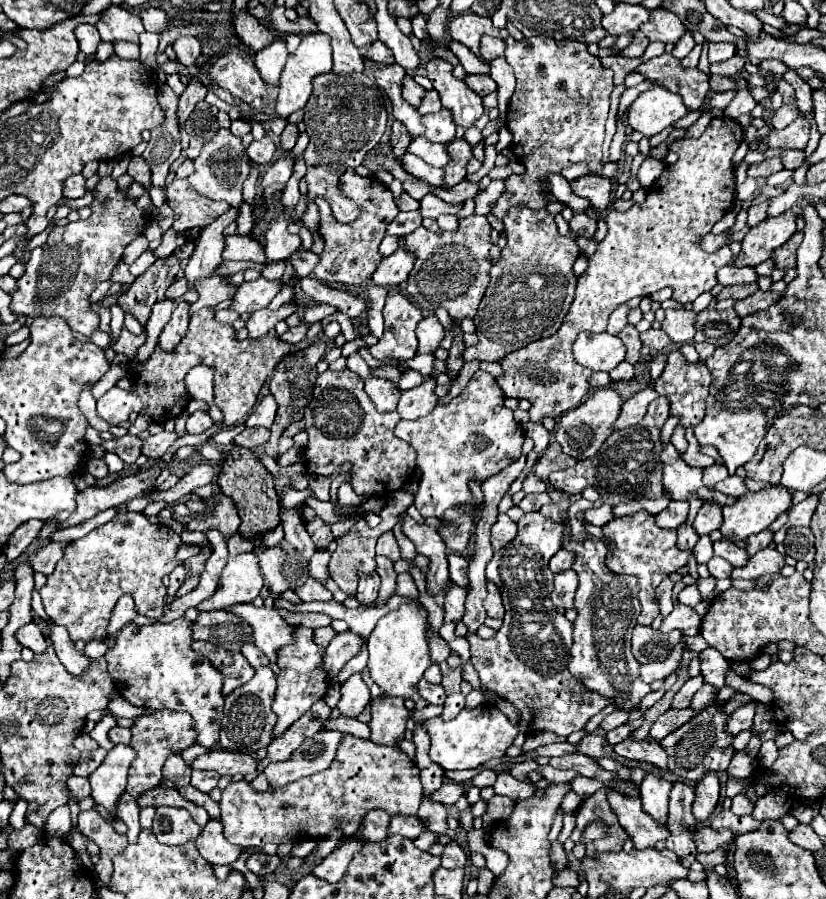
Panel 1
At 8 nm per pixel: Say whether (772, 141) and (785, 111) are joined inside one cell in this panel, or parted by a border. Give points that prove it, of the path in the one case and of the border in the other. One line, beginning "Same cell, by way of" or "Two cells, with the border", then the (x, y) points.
Two cells, with the border (773, 129), (782, 129), (788, 126), (788, 124), (791, 124), (797, 118), (797, 113), (799, 111)

